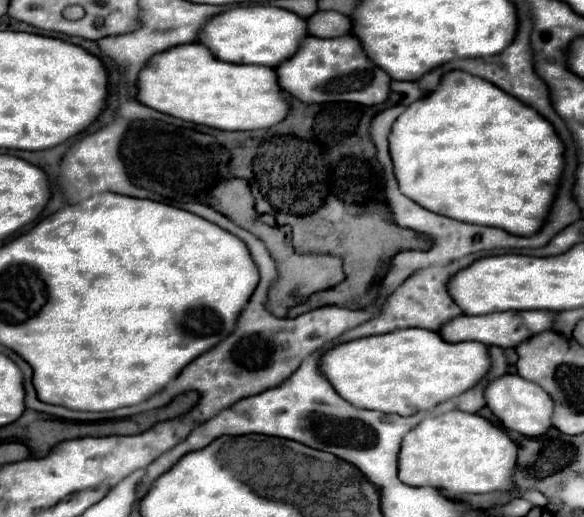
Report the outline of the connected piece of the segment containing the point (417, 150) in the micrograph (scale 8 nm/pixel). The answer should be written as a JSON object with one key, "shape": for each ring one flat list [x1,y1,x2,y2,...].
{"shape":[[463,70,447,72,429,98,425,96,405,108,391,126,389,148,399,190,407,198,441,216,469,224,497,226,515,236,531,236,543,226,563,172,563,144,553,126,531,106]]}

